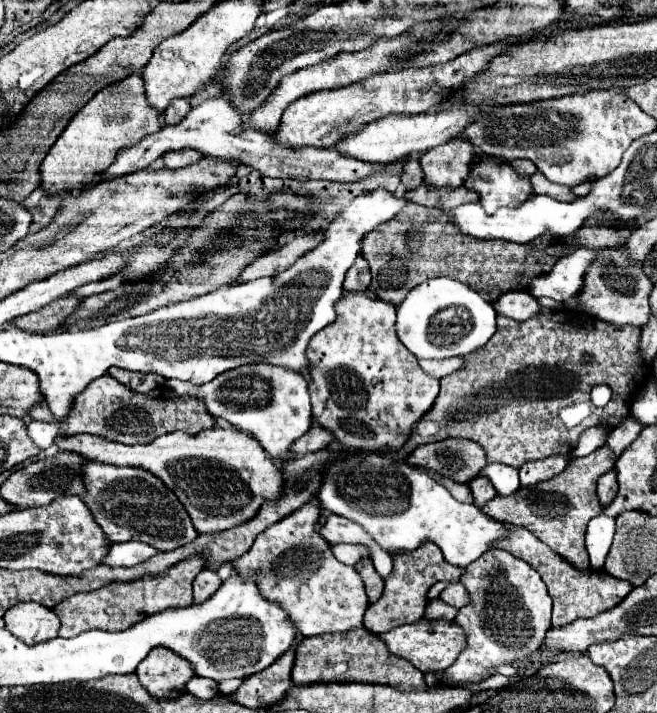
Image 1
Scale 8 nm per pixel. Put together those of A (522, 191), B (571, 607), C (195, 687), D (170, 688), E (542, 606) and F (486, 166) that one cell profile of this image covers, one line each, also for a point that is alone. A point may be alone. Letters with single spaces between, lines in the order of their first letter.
A F
B
C
D
E

